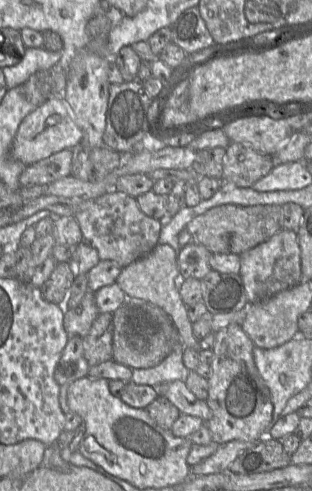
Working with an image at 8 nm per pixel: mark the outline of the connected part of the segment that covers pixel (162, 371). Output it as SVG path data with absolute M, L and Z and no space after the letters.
M183 348L173 349L157 366L148 369L132 369L131 382L137 385L160 386L174 381L184 382L190 373L183 363Z

